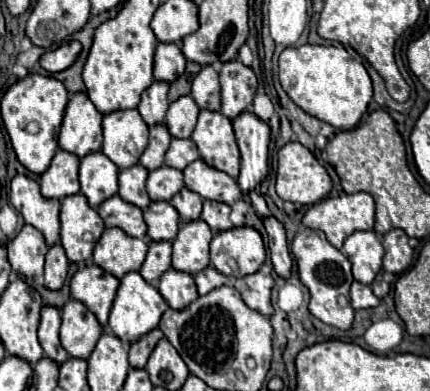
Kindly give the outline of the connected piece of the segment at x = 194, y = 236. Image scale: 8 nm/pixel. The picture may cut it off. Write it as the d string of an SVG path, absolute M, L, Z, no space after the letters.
M191 221L191 225L181 225L173 241L173 269L181 273L195 275L211 265L209 243L213 239L211 229L205 221Z

